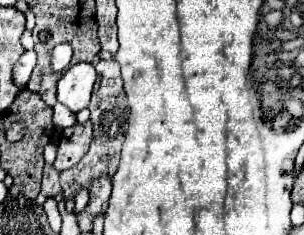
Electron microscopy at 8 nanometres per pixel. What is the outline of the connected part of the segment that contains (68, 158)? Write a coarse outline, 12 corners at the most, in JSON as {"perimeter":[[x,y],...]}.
{"perimeter":[[91,122],[63,130],[53,168],[75,166],[89,150]]}

